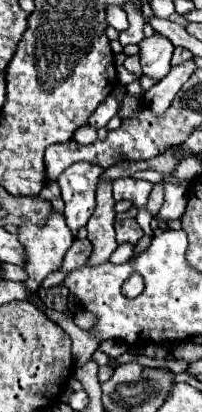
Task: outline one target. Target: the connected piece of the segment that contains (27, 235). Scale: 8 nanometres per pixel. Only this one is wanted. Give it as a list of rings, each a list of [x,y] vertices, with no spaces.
[[[53,211],[45,227],[35,227],[31,223],[25,223],[19,227],[17,237],[23,243],[23,247],[27,247],[25,271],[29,273],[29,279],[25,281],[25,285],[31,291],[37,291],[39,283],[51,271],[61,267],[63,255],[73,243],[73,235],[65,225],[65,217]]]

